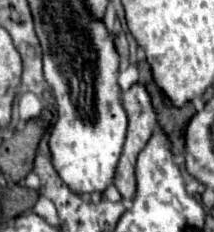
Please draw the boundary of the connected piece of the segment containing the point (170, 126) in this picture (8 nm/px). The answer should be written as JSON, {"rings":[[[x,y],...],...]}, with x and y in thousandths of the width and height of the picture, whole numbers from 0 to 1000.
{"rings":[[[654,263],[645,297],[654,297],[654,358],[692,384],[701,418],[710,418],[710,453],[720,453],[720,478],[738,496],[738,530],[785,573],[785,591],[804,608],[804,659],[850,668],[860,659],[860,565],[869,565],[888,504],[907,496],[907,461],[869,453],[850,470],[822,470],[785,435],[766,392],[720,358],[701,280],[682,263]]]}

